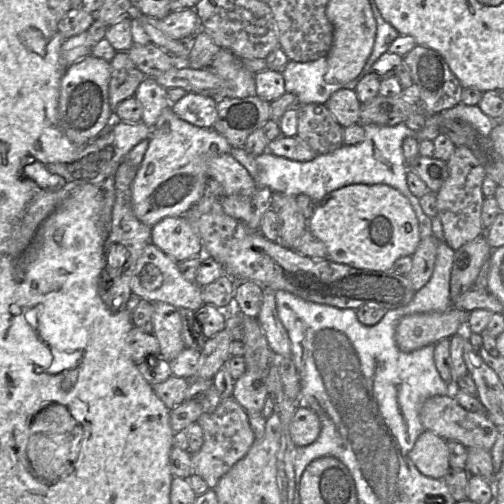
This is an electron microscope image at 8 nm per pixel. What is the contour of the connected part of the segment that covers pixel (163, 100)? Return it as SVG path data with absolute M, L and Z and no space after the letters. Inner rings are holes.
M144 77L137 87L134 97L142 106L141 122L151 128L155 125L162 110L170 106L167 90L154 78Z

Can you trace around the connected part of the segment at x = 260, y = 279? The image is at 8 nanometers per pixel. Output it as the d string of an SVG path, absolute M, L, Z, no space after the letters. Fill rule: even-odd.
M207 178L204 194L183 216L189 219L200 237L204 254L217 261L225 269L224 274L231 279L250 280L260 284L263 288L288 291L304 300L337 308L358 309L363 305L377 305L392 310L406 306L413 299L416 291L406 275L397 274L392 269L386 271L358 269L347 264L333 262L329 258L311 258L302 255L282 246L277 241L268 240L259 230L251 230L242 221L227 215L221 206L223 197L227 196L222 195L219 183Z

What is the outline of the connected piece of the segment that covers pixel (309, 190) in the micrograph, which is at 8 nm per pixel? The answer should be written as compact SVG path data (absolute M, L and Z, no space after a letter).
M459 103L453 108L444 110L432 117L425 118L425 126L420 131L412 131L400 123L395 126L379 126L368 124L364 126L365 138L355 145L342 145L338 149L325 155L318 155L310 161L295 161L282 156L274 155L268 151L253 155L244 148L233 148L231 155L244 167L255 181L256 187L268 187L272 192L281 192L297 196L305 194L315 203L321 203L330 192L351 184L386 184L404 195L410 202L418 223L420 240L433 235L431 218L422 210L419 199L408 188L406 173L408 166L402 151L405 138L413 137L418 142L433 141L439 134L441 117L454 121L464 121L473 126L484 136L489 136L496 121L490 119L478 105L465 105Z

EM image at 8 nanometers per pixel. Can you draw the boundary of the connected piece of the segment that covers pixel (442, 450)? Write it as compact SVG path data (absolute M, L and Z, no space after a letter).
M428 430L417 438L410 458L421 474L433 479L442 479L450 467L447 441Z

